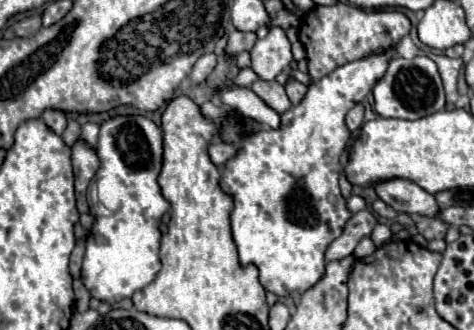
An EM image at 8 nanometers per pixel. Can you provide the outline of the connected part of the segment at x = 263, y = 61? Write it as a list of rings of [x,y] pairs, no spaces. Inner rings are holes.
[[[270,27],[268,35],[256,41],[252,55],[252,69],[262,81],[274,81],[278,73],[288,69],[292,61],[290,41],[282,27]]]

